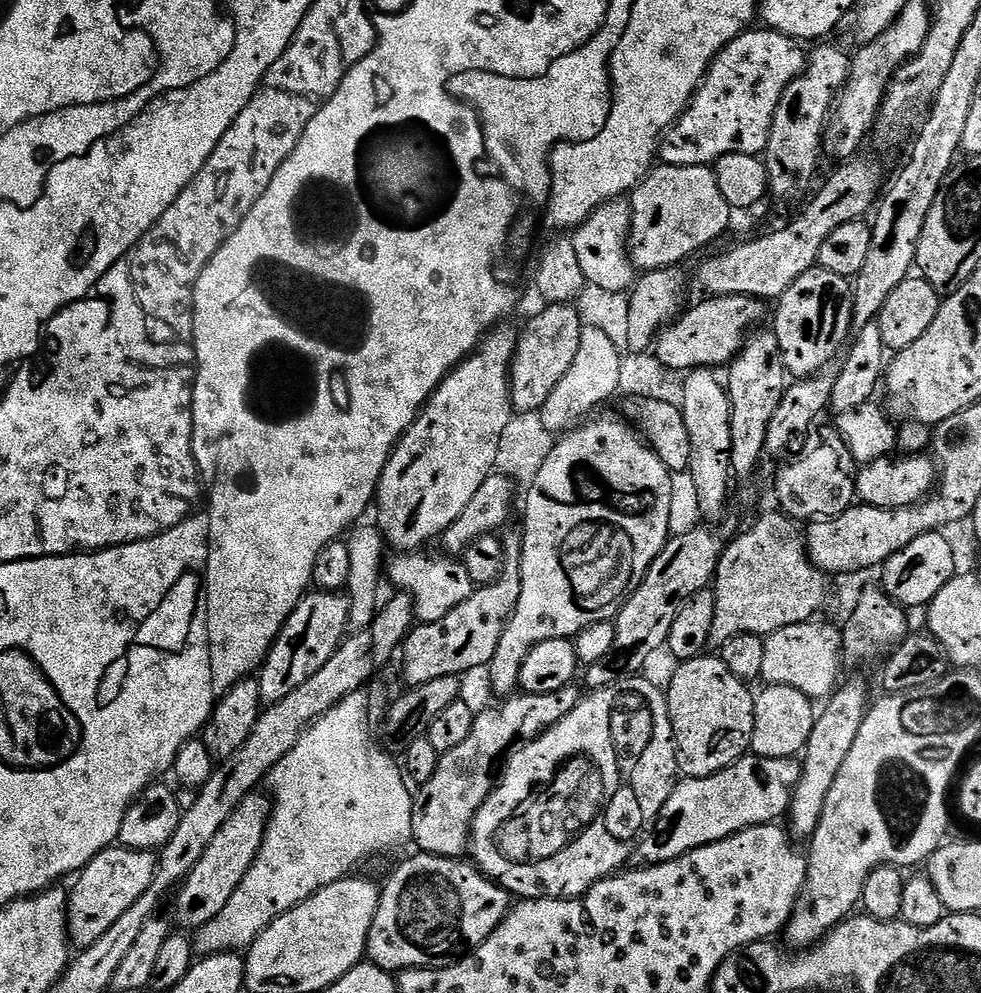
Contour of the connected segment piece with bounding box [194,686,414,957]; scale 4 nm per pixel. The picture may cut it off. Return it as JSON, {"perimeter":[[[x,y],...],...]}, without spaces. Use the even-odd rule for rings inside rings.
{"perimeter":[[[365,686],[358,689],[357,692],[351,692],[345,700],[338,702],[326,714],[322,714],[318,719],[312,721],[311,726],[298,738],[294,750],[290,750],[290,754],[286,754],[286,758],[282,758],[282,762],[273,766],[270,773],[270,784],[272,780],[272,792],[270,791],[272,814],[268,817],[268,828],[264,831],[262,846],[250,866],[246,878],[242,878],[238,890],[234,890],[234,894],[230,894],[230,902],[226,902],[226,906],[222,906],[222,914],[218,914],[195,933],[194,948],[197,953],[207,957],[214,956],[217,952],[239,953],[241,950],[251,948],[252,943],[262,934],[262,930],[266,930],[270,926],[270,922],[274,922],[294,906],[306,902],[318,890],[343,880],[355,869],[352,868],[355,864],[362,863],[367,856],[372,856],[375,852],[388,852],[391,848],[400,848],[404,843],[409,843],[412,840],[414,792],[402,771],[401,765],[398,763],[397,757],[389,752],[378,739],[378,729],[381,727],[386,711],[386,699],[384,700],[383,694],[378,689],[372,687]]]}

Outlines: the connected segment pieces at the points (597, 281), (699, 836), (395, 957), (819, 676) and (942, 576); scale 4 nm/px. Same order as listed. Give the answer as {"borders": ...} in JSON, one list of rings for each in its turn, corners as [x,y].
{"borders":[[[[627,199],[611,200],[594,210],[571,233],[578,263],[588,284],[604,290],[627,293],[633,287],[638,272],[628,255],[628,235],[632,229],[632,205]]],[[[745,754],[735,764],[714,773],[713,776],[681,779],[670,794],[666,806],[662,806],[652,827],[641,836],[635,859],[644,866],[670,862],[696,848],[730,838],[744,828],[757,828],[760,824],[779,821],[790,806],[795,787],[798,786],[800,769],[801,761],[796,758],[762,758]]],[[[415,854],[409,860],[404,860],[392,872],[392,877],[388,880],[388,885],[383,885],[380,893],[380,901],[378,902],[378,910],[374,914],[374,922],[370,926],[370,934],[368,935],[368,951],[367,959],[371,963],[376,964],[384,972],[399,974],[408,971],[410,968],[447,968],[449,964],[459,961],[461,958],[469,955],[482,942],[486,942],[486,938],[490,938],[490,934],[494,934],[494,930],[504,921],[504,917],[508,915],[510,907],[510,894],[505,888],[499,884],[492,883],[483,872],[477,870],[471,863],[460,864],[459,859],[449,858],[447,856],[430,856],[427,854]]],[[[795,624],[771,632],[764,641],[766,655],[762,661],[760,680],[765,685],[790,686],[806,694],[813,702],[823,701],[837,687],[836,675],[842,669],[842,632],[832,624]]],[[[940,531],[922,534],[922,538],[914,538],[914,542],[910,542],[910,546],[898,550],[898,554],[891,556],[882,565],[880,574],[879,587],[883,588],[886,595],[895,604],[905,610],[920,607],[923,609],[931,604],[938,594],[938,590],[942,590],[942,586],[946,586],[946,582],[950,582],[956,575],[953,552],[950,550],[949,544],[942,538]]]]}

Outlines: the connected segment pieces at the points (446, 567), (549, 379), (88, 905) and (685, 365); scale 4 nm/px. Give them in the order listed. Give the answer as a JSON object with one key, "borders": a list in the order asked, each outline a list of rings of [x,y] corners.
{"borders":[[[[417,550],[396,554],[386,564],[388,581],[393,589],[412,597],[412,605],[416,611],[416,620],[421,624],[433,624],[444,620],[454,606],[462,606],[466,598],[474,591],[470,574],[466,574],[466,566],[456,558],[447,555],[427,556],[427,551]]],[[[549,304],[541,307],[541,312],[525,326],[516,341],[516,353],[512,356],[508,374],[508,389],[512,395],[512,407],[517,413],[539,413],[540,408],[550,398],[554,386],[570,370],[578,354],[578,338],[582,338],[584,326],[580,322],[577,309],[572,304]]],[[[113,846],[98,853],[75,877],[76,885],[70,888],[68,898],[68,938],[75,947],[77,944],[77,949],[83,950],[98,943],[102,934],[106,934],[106,930],[110,930],[114,922],[118,922],[118,918],[122,918],[122,914],[126,914],[126,910],[130,910],[134,902],[138,902],[138,898],[142,898],[142,894],[146,894],[156,873],[157,859],[156,852],[135,852],[132,848]]],[[[713,296],[701,301],[677,316],[656,337],[654,355],[666,369],[689,373],[696,368],[716,370],[719,364],[727,366],[744,348],[753,329],[763,325],[760,323],[764,320],[766,304],[755,296]]]]}

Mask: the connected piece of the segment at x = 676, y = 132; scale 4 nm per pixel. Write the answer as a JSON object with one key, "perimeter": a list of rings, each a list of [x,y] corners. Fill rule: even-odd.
{"perimeter":[[[767,26],[759,27],[744,31],[738,38],[734,38],[734,42],[730,42],[716,55],[716,59],[708,67],[700,88],[692,97],[688,109],[664,133],[660,141],[658,156],[663,163],[674,166],[712,166],[724,155],[759,157],[763,153],[770,138],[774,110],[778,110],[778,102],[786,86],[790,86],[794,78],[804,73],[806,52],[800,49],[803,48],[801,41],[793,40],[792,37],[781,32],[774,32]]]}

